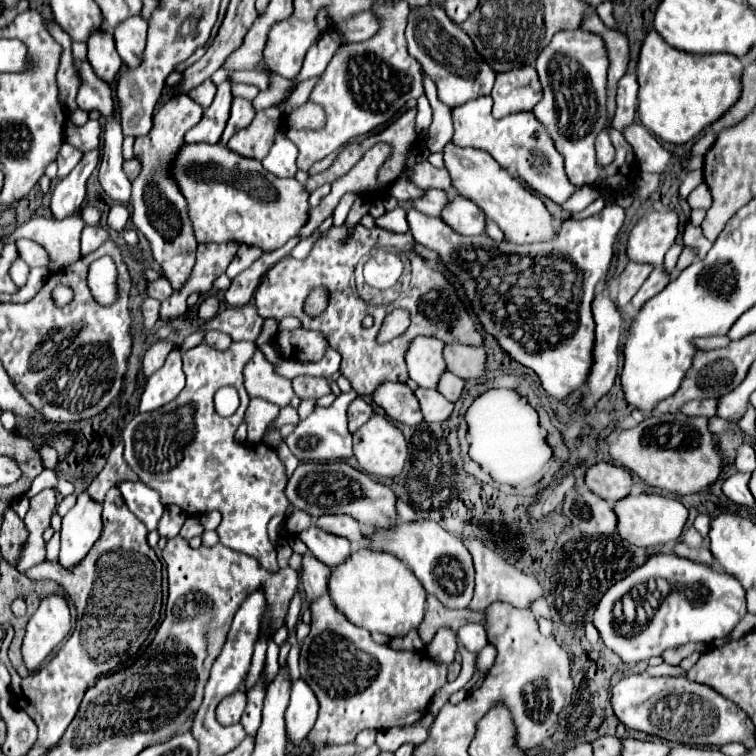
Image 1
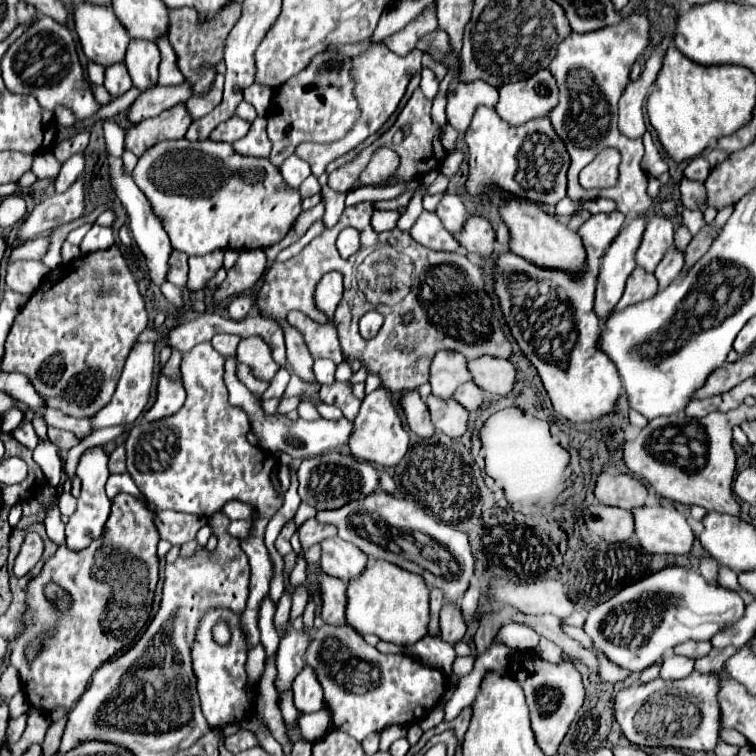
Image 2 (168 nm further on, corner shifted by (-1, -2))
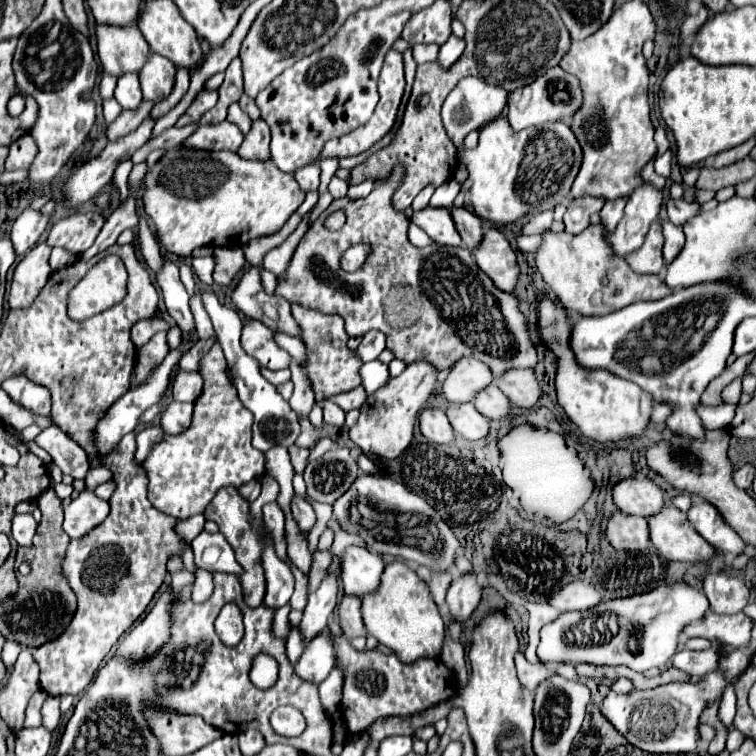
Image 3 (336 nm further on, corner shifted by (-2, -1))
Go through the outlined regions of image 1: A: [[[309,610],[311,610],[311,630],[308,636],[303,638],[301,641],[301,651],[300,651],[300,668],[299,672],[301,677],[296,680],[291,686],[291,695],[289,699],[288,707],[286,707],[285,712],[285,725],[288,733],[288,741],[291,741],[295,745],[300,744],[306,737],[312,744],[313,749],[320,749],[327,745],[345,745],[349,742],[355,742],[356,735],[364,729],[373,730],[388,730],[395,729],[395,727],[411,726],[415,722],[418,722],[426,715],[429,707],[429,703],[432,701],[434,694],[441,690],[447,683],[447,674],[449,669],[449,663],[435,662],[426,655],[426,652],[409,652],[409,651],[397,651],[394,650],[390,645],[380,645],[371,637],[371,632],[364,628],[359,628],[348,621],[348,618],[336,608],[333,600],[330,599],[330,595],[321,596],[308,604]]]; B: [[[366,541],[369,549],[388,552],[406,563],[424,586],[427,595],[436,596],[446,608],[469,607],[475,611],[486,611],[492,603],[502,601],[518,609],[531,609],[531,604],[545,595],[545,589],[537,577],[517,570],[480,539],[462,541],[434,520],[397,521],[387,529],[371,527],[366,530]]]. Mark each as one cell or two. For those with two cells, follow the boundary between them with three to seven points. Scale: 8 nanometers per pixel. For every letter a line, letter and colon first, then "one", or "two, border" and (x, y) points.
A: two, border (301, 676), (318, 702), (317, 715), (307, 737)
B: two, border (464, 541), (465, 547), (472, 558), (474, 568), (474, 589), (468, 604), (469, 606)

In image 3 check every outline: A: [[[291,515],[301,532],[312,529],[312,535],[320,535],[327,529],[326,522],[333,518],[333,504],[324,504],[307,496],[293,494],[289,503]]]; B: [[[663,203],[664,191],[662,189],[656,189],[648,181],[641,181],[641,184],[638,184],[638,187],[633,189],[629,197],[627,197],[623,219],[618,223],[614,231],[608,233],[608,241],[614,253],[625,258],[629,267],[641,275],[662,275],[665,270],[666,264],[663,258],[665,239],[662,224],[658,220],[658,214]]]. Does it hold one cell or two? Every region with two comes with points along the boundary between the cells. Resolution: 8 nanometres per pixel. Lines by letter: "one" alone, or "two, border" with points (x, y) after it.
A: two, border (309, 499), (308, 501), (316, 517), (312, 528)
B: two, border (657, 220), (650, 225), (642, 244), (632, 250), (625, 258)

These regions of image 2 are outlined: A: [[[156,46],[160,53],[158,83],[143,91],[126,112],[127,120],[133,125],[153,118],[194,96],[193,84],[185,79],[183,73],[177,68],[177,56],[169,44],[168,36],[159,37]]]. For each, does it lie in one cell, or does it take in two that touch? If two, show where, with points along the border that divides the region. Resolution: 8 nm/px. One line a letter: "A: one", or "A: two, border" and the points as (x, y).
A: two, border (185, 80), (172, 85), (157, 84)

